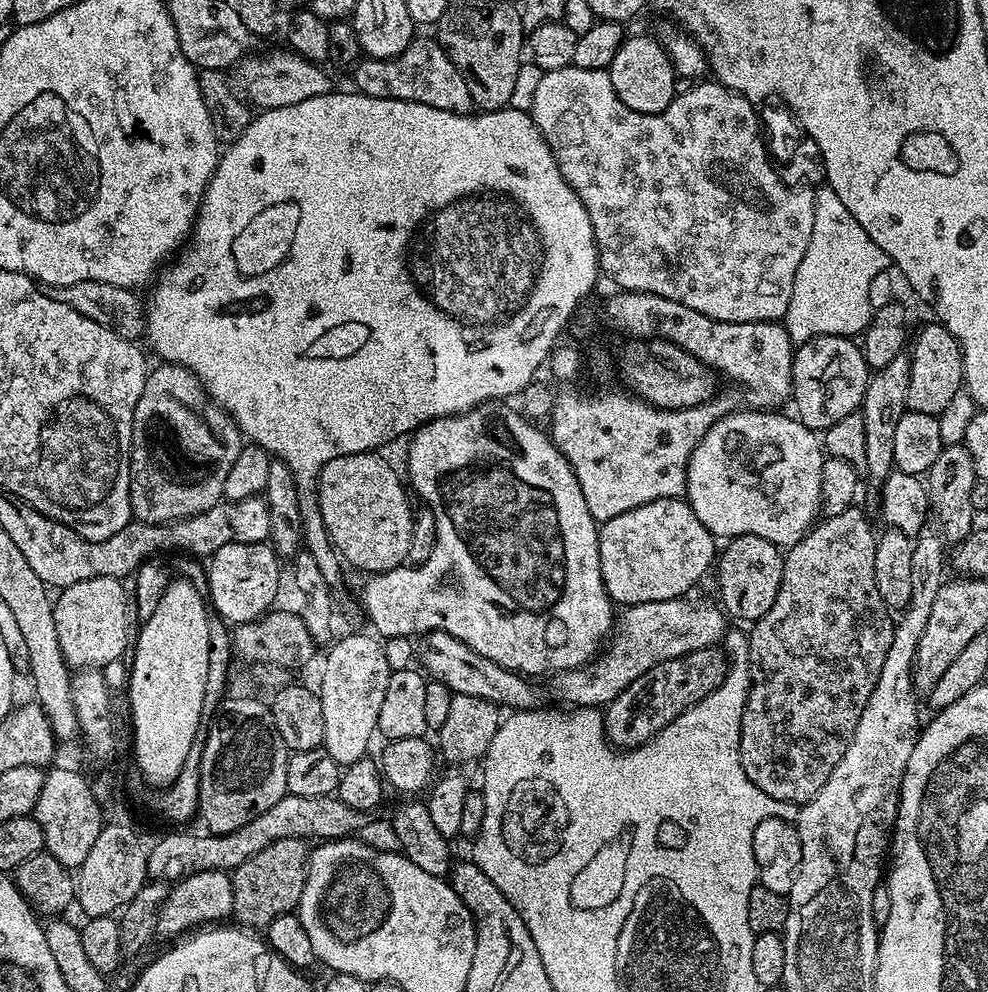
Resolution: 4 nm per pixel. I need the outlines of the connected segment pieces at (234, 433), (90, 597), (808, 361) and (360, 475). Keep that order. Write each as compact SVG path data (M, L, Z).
M160 362L149 371L142 398L134 406L130 450L130 506L132 515L147 524L169 524L210 510L224 500L226 474L234 466L242 447L242 433L235 420L217 404L188 368Z
M115 576L86 578L86 582L74 582L74 586L63 589L55 597L52 606L54 626L58 630L58 646L62 646L69 669L103 669L104 664L114 663L124 651L129 651L130 596L124 584L123 579Z
M815 336L799 345L792 354L792 394L791 403L796 403L795 415L801 424L813 430L823 430L834 426L846 414L854 414L864 403L870 369L860 351L859 343L847 336Z
M375 451L339 456L326 462L320 471L318 503L332 547L349 565L352 563L354 567L361 568L364 574L383 574L401 567L408 560L414 513L407 505L407 491L402 480L401 484L395 470Z

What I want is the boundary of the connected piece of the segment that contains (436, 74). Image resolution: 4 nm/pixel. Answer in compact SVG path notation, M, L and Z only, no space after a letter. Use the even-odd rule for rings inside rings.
M414 38L406 46L406 50L402 50L402 54L394 58L383 60L370 56L361 59L355 65L355 72L355 87L370 98L418 102L422 106L434 106L434 110L457 112L459 116L469 115L474 108L466 78L458 70L458 66L450 62L446 50L435 38Z

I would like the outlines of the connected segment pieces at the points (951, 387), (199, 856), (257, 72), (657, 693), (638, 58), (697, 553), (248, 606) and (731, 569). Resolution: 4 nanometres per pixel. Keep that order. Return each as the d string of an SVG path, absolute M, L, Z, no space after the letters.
M938 322L931 323L922 325L910 344L910 390L906 402L908 411L938 418L950 406L954 394L964 388L964 359L960 357L960 342L952 337L950 330Z
M335 794L330 796L319 796L318 798L298 798L286 795L266 814L255 816L250 823L234 830L225 836L214 836L203 834L195 836L188 830L172 830L169 836L164 836L156 845L149 847L148 851L148 875L156 882L175 882L192 876L195 872L206 870L218 870L228 872L235 870L239 864L246 862L258 850L270 846L270 842L278 842L282 838L313 838L323 842L326 840L342 840L352 838L359 833L360 829L368 823L369 813L359 812L351 806L346 806Z
M291 50L284 52L264 52L261 56L249 54L235 65L234 73L240 79L238 88L249 105L260 110L294 106L294 102L306 102L306 98L318 98L333 91L332 80L321 65L304 60Z
M720 646L690 650L690 654L658 662L658 666L646 670L642 678L634 678L634 682L630 682L630 686L626 686L626 690L622 690L622 694L618 694L618 698L614 698L603 709L604 732L608 736L608 743L617 750L642 747L657 732L670 726L674 718L718 690L729 667L729 657Z
M629 35L625 38L606 71L610 82L614 82L614 94L618 94L630 110L638 110L647 116L660 115L678 94L678 77L672 69L668 51L659 39L652 36Z
M684 498L646 502L646 506L626 510L626 514L618 514L618 518L603 521L598 531L602 582L606 586L608 597L620 606L674 600L677 596L691 593L691 588L707 572L709 575L718 556L717 537L708 532L706 526L702 526L702 522L698 522L698 514L694 514L694 510Z
M234 542L230 546L222 546L222 550L218 550L210 557L207 564L206 596L219 619L232 626L245 624L251 620L257 620L275 605L272 603L280 592L282 560L277 556L271 543Z
M754 534L734 536L723 545L714 564L716 584L720 587L718 603L729 617L736 620L755 622L774 606L774 598L778 598L778 590L782 586L782 570L785 553L777 545L766 538L758 538Z

